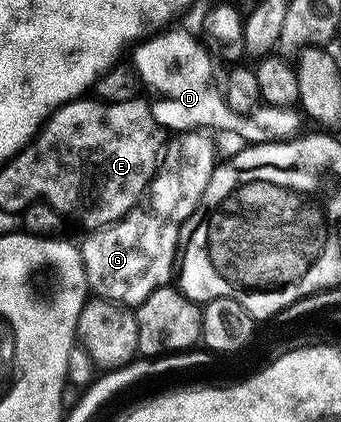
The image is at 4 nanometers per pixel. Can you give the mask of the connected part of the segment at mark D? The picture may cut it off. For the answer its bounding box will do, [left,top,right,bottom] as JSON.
[131,30,302,142]

